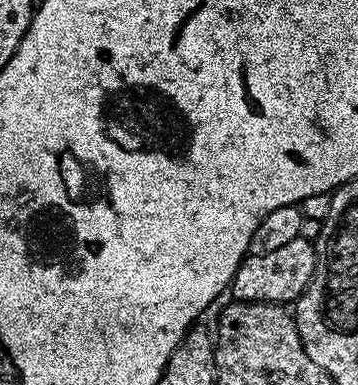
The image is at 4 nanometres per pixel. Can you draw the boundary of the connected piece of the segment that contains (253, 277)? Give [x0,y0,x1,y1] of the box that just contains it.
[229,238,316,305]

